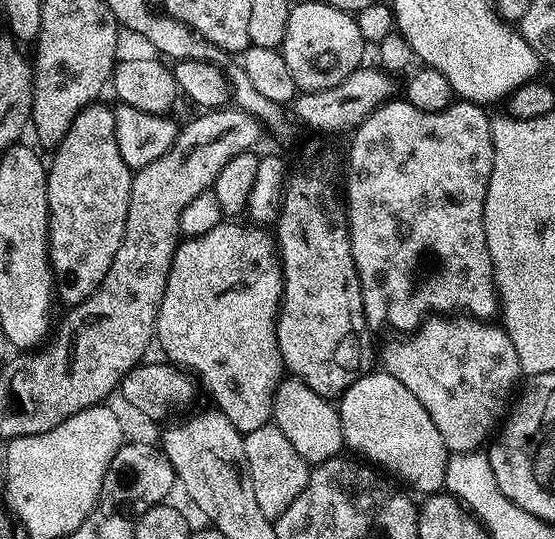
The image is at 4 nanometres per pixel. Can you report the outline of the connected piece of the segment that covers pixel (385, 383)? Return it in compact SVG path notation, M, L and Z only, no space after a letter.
M385 371L365 373L342 392L336 408L347 450L355 449L359 458L378 463L379 468L388 469L422 495L433 495L445 488L449 450L440 439L440 431L436 431L436 423L432 423L432 415L424 411L420 399L400 379Z

